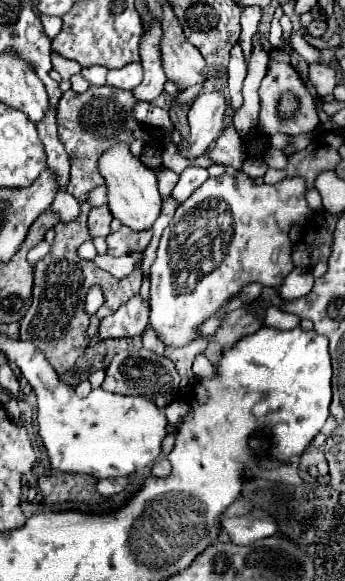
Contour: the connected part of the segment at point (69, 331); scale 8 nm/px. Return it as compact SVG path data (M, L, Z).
M80 203L80 217L68 223L56 225L56 241L52 243L50 253L36 263L34 269L34 299L32 307L28 309L26 317L20 321L20 339L34 341L42 353L46 355L48 363L54 367L56 373L66 373L74 367L76 359L84 353L88 347L88 325L90 315L84 311L86 295L96 285L102 289L104 305L96 311L96 317L112 315L120 305L124 305L130 297L138 295L142 273L134 271L124 281L112 277L110 273L104 273L100 267L96 267L92 261L80 259L76 255L76 249L82 245L82 241L88 241L88 213L90 203Z

